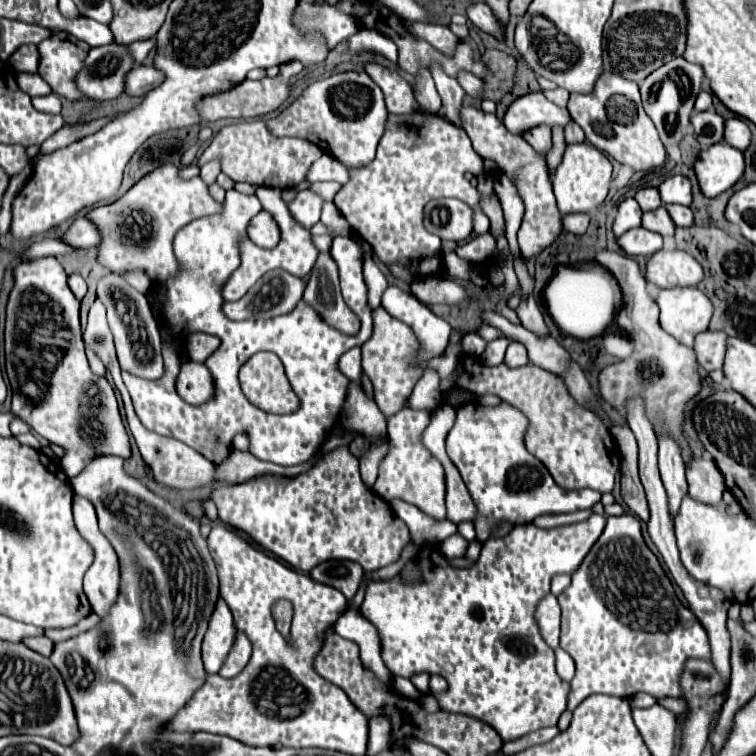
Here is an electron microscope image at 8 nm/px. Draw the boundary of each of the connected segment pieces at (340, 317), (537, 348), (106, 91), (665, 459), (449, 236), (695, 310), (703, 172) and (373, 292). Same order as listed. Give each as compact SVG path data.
M319 252L303 298L317 310L317 314L323 316L327 324L341 330L343 334L355 334L359 330L357 316L341 298L337 264L329 252Z
M513 324L507 328L507 336L513 340L519 340L519 342L525 342L527 352L529 352L529 360L535 366L539 366L551 374L557 374L557 376L563 376L567 372L569 360L571 360L569 352L561 344L557 344L553 338L539 340L535 334L531 334L527 330L523 334L523 328L513 326Z
M119 44L91 48L75 84L89 100L113 100L123 92L125 74L133 68L129 50Z
M665 432L659 436L659 472L663 478L663 486L667 490L667 504L671 510L671 518L675 518L681 500L687 494L687 480L681 450L677 442L671 440Z
M437 198L427 202L423 226L441 240L467 240L473 232L473 210L455 198Z
M661 288L655 302L659 304L659 310L661 310L659 324L663 326L663 330L667 330L667 334L671 334L677 342L683 342L685 346L693 346L695 334L707 330L713 314L713 304L697 288L669 288L669 290Z
M719 142L699 152L693 168L701 192L707 198L715 198L729 190L743 176L743 152L727 146L725 142Z
M365 258L363 274L365 274L369 306L371 306L371 310L375 310L375 308L381 304L381 294L385 292L385 288L387 288L389 284L387 284L383 272L377 268L377 263L373 258Z

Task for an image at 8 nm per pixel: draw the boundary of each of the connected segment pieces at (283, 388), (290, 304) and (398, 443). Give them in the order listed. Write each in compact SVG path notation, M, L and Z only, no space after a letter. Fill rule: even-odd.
M271 352L253 354L239 370L243 394L257 408L273 414L291 414L299 408L299 398L289 386L283 364Z
M267 272L251 290L237 302L225 302L223 314L229 320L271 318L291 312L301 300L301 278L285 272Z
M403 408L399 414L387 418L387 442L389 452L379 464L379 476L373 486L375 494L391 502L395 498L405 500L417 506L421 512L435 520L445 520L445 472L441 462L431 456L431 452L423 446L421 434L431 420L431 410L411 410Z

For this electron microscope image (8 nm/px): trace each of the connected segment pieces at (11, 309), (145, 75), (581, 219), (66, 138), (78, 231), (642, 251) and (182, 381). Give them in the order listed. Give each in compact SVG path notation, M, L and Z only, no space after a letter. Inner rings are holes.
M55 256L19 262L13 268L13 290L7 300L7 318L5 318L5 370L13 388L11 412L19 416L23 422L27 422L37 434L47 438L51 444L65 448L60 466L69 479L77 476L96 456L113 455L119 458L131 456L129 436L121 424L115 394L105 378L99 378L89 370L89 362L81 340L79 306L81 302L73 296L73 292L69 292L65 270ZM92 386L97 392L95 396L87 396L87 392L92 391ZM85 425L89 425L93 432L97 432L97 436L83 436Z
M137 66L131 70L131 74L127 74L125 94L145 96L149 90L157 88L159 82L163 82L163 74L159 74L159 70L153 66Z
M567 214L563 216L563 230L571 234L585 234L589 226L589 214Z
M101 118L101 120L93 120L91 124L83 124L83 126L63 126L55 136L51 136L49 140L45 140L39 148L39 154L51 154L53 150L65 148L73 142L77 142L79 138L87 136L87 134L95 134L97 130L101 130L111 118Z
M77 218L69 230L61 236L61 240L65 244L69 244L71 248L93 248L99 244L99 232L85 220L85 218Z
M635 228L619 236L617 244L627 256L651 256L663 248L663 238L645 228Z
M187 362L179 370L177 392L189 404L203 404L213 394L213 384L207 368L203 364Z

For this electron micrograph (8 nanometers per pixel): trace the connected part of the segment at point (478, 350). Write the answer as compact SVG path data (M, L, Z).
M465 334L463 336L463 350L467 354L473 354L473 356L481 356L483 350L485 350L487 342L483 338L479 338L477 334Z

